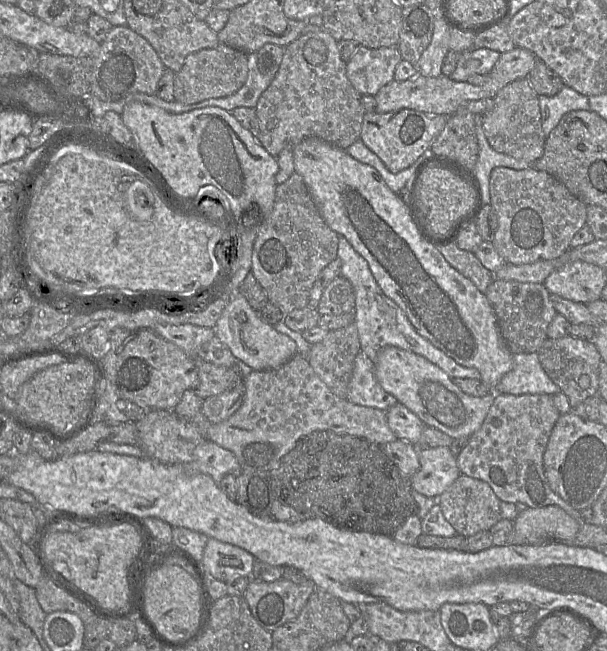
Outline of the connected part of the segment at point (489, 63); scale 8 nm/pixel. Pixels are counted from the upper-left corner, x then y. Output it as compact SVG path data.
M489 48L463 51L449 77L455 81L467 81L472 74L488 74L500 55L500 52Z

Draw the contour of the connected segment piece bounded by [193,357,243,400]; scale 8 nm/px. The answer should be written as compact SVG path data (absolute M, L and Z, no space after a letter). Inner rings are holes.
M198 357L194 359L199 383L193 390L203 400L231 390L243 382L243 377L235 367L218 366Z

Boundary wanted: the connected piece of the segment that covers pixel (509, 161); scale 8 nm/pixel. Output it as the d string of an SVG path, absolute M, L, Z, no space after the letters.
M474 114L475 130L479 146L478 159L473 169L481 189L481 205L490 204L489 181L490 173L495 167L508 167L523 170L532 165L524 160L519 160L506 154L495 151L489 144L483 127L482 115Z

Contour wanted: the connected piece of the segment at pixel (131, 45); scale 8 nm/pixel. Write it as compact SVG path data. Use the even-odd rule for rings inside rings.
M113 26L93 59L91 94L105 102L118 101L132 93L156 94L166 67L152 45L128 26Z

